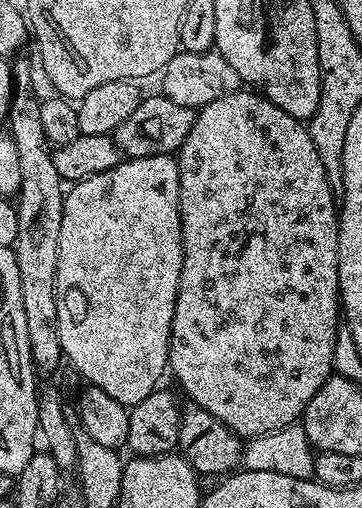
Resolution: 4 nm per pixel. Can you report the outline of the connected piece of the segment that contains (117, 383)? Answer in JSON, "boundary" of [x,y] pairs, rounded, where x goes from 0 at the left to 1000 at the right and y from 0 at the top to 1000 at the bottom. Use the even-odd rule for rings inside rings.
{"boundary":[[[475,303],[412,305],[409,309],[354,309],[331,315],[326,325],[301,337],[279,337],[279,344],[240,348],[229,356],[204,358],[182,374],[174,390],[174,421],[169,423],[169,478],[157,502],[157,628],[177,705],[240,748],[243,760],[290,770],[290,778],[312,778],[323,793],[345,799],[376,797],[401,785],[425,766],[442,764],[439,750],[464,732],[461,701],[472,673],[472,638],[478,612],[489,604],[489,581],[500,557],[500,526],[506,524],[506,465],[500,463],[500,423],[494,421],[494,319]],[[196,569],[210,569],[229,583],[229,618],[218,632],[196,632]]]}

